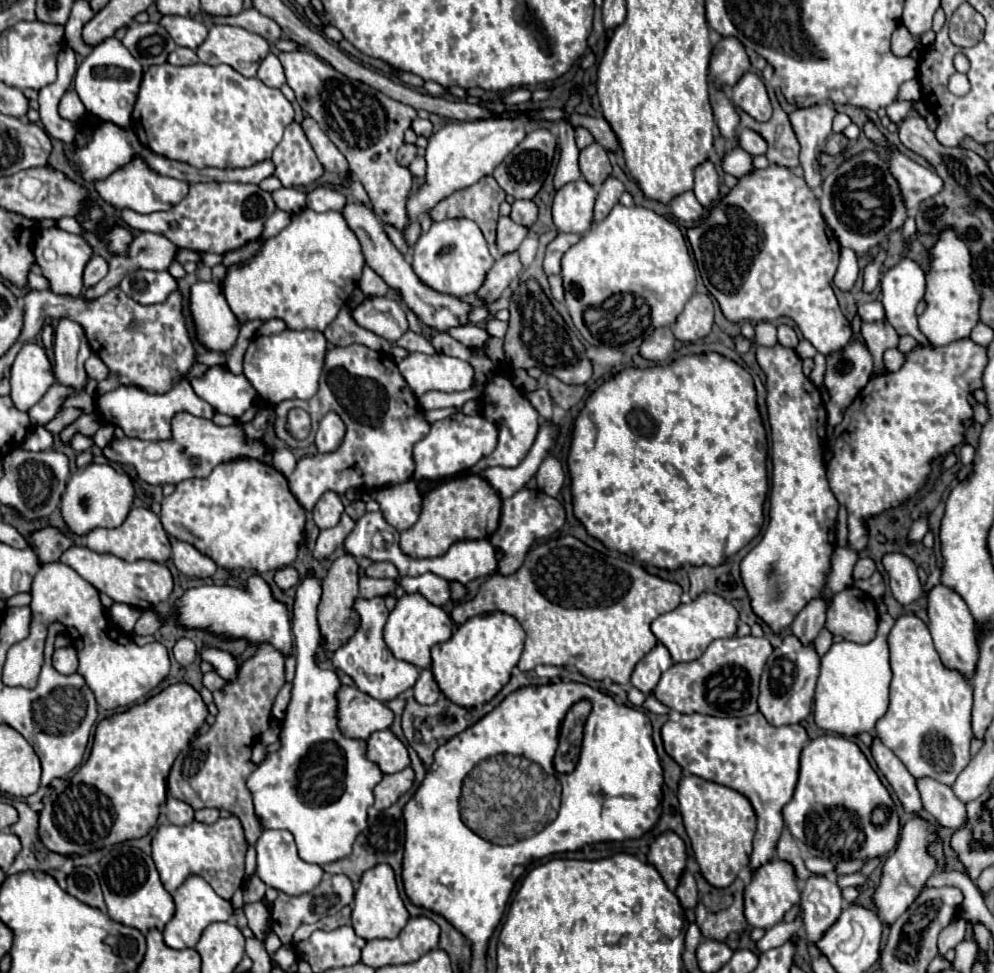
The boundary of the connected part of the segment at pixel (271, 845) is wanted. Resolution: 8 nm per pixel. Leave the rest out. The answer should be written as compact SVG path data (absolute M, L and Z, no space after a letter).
M263 830L263 834L255 842L255 848L257 848L257 874L267 886L285 892L289 896L295 896L311 892L321 882L323 868L299 858L295 840L287 830Z

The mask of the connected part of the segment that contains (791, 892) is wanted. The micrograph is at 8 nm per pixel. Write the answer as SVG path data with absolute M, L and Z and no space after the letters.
M773 860L773 862L761 866L745 888L745 918L747 918L749 926L769 930L777 922L781 922L785 912L793 904L799 902L799 890L797 890L795 882L797 882L797 878L795 878L791 864L787 864L783 860Z

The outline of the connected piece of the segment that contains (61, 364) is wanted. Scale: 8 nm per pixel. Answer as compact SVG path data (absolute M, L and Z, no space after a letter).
M61 318L55 328L55 378L63 386L83 392L89 378L83 362L91 356L91 348L77 322Z

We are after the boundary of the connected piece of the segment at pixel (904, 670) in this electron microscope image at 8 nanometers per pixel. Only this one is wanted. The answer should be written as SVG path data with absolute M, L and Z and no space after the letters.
M913 614L901 616L893 630L889 632L889 650L891 650L891 690L889 690L889 710L877 722L875 736L905 764L905 768L915 778L933 778L941 784L951 786L959 772L969 764L969 742L971 732L971 706L973 706L973 688L957 670L949 670L941 664L941 658L933 646L929 628L923 620Z

